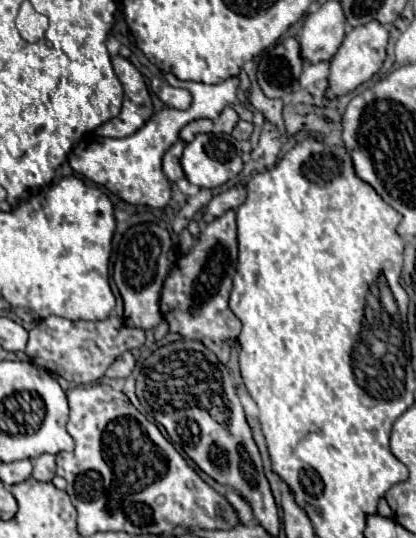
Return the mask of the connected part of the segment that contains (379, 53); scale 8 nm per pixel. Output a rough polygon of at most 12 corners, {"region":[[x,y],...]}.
{"region":[[349,30],[331,60],[327,96],[353,92],[383,66],[389,32]]}

